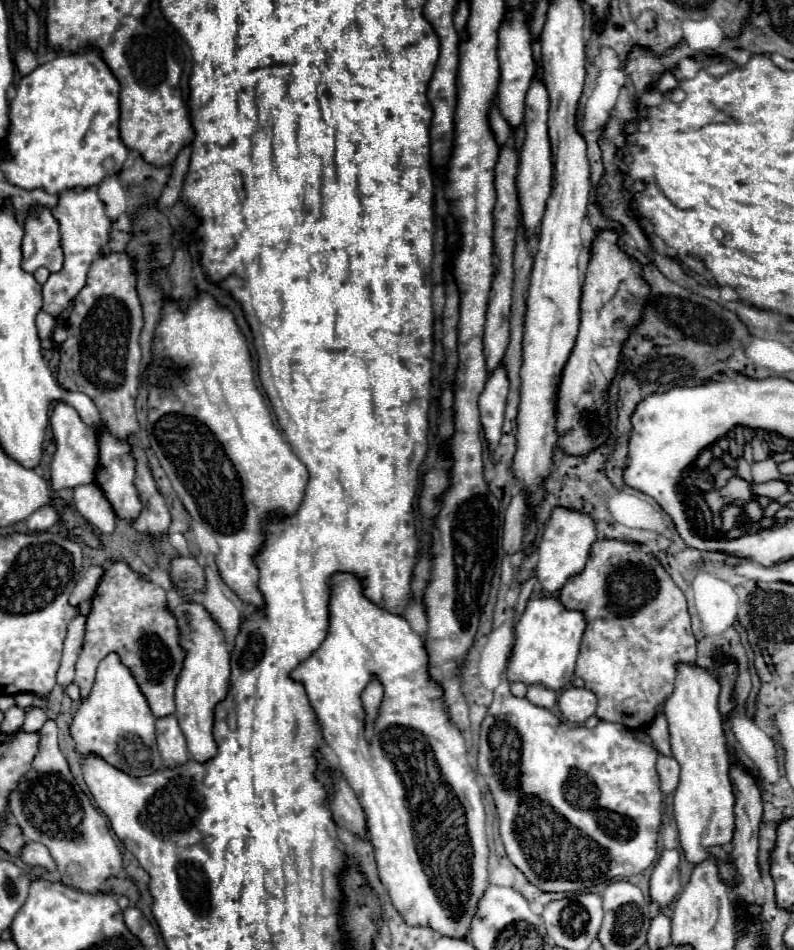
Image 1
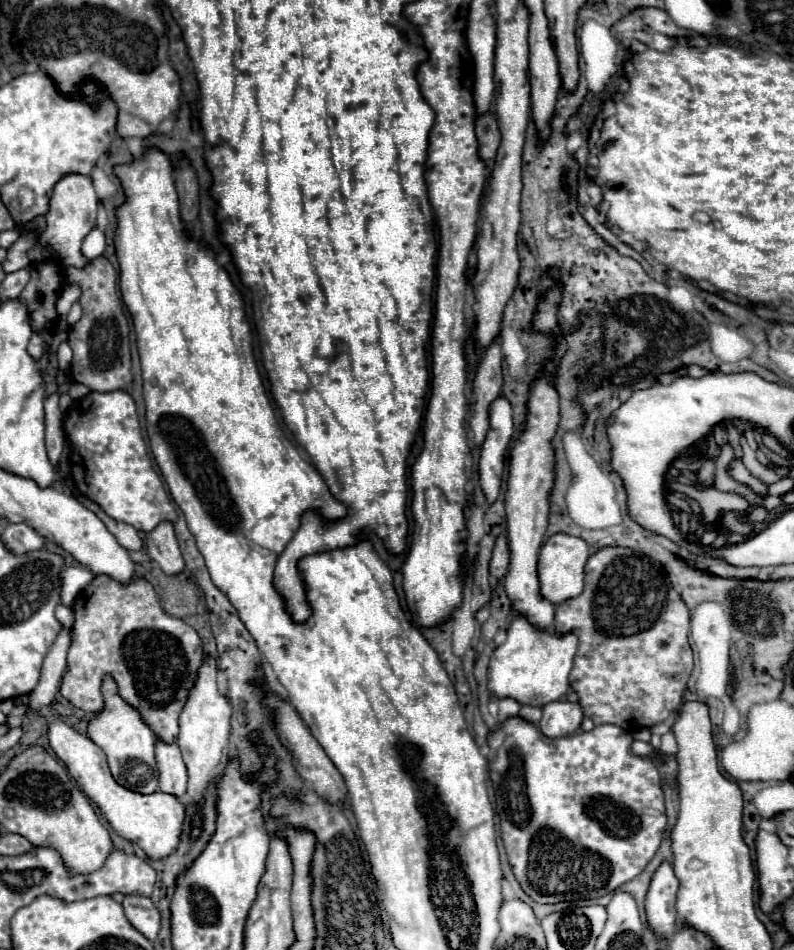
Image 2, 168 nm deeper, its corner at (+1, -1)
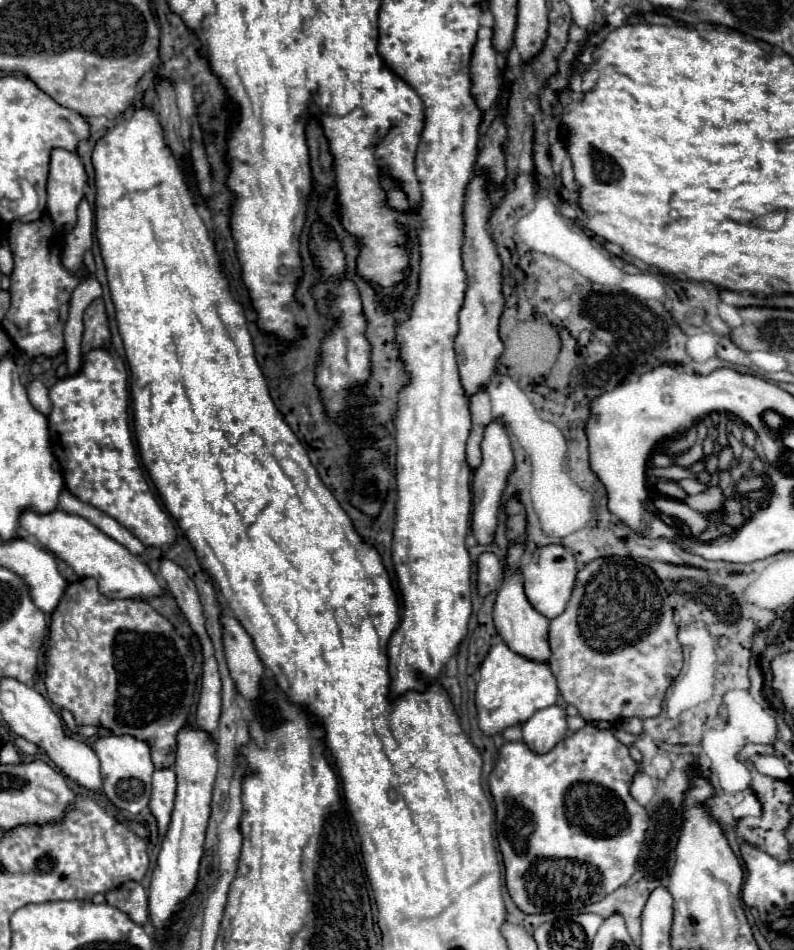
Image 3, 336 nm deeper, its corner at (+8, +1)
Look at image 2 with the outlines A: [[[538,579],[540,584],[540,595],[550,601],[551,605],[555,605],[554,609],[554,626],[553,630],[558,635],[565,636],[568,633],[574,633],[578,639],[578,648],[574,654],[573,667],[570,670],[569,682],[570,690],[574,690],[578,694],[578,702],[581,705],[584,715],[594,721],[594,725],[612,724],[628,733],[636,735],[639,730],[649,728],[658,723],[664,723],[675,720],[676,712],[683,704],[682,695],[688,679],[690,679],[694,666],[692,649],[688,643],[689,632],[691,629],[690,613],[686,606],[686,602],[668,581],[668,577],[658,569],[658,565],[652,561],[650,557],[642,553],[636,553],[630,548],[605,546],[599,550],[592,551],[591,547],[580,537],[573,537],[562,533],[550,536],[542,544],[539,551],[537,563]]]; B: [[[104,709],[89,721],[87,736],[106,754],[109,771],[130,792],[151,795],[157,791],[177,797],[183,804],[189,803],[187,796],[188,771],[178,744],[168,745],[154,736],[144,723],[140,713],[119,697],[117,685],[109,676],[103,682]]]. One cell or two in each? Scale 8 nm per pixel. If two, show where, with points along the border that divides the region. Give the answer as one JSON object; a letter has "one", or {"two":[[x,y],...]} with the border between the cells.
{"A":{"two":[[592,551],[584,565],[583,589],[576,596],[555,605]]},"B":{"two":[[157,740],[154,745],[154,760],[159,789]]}}

